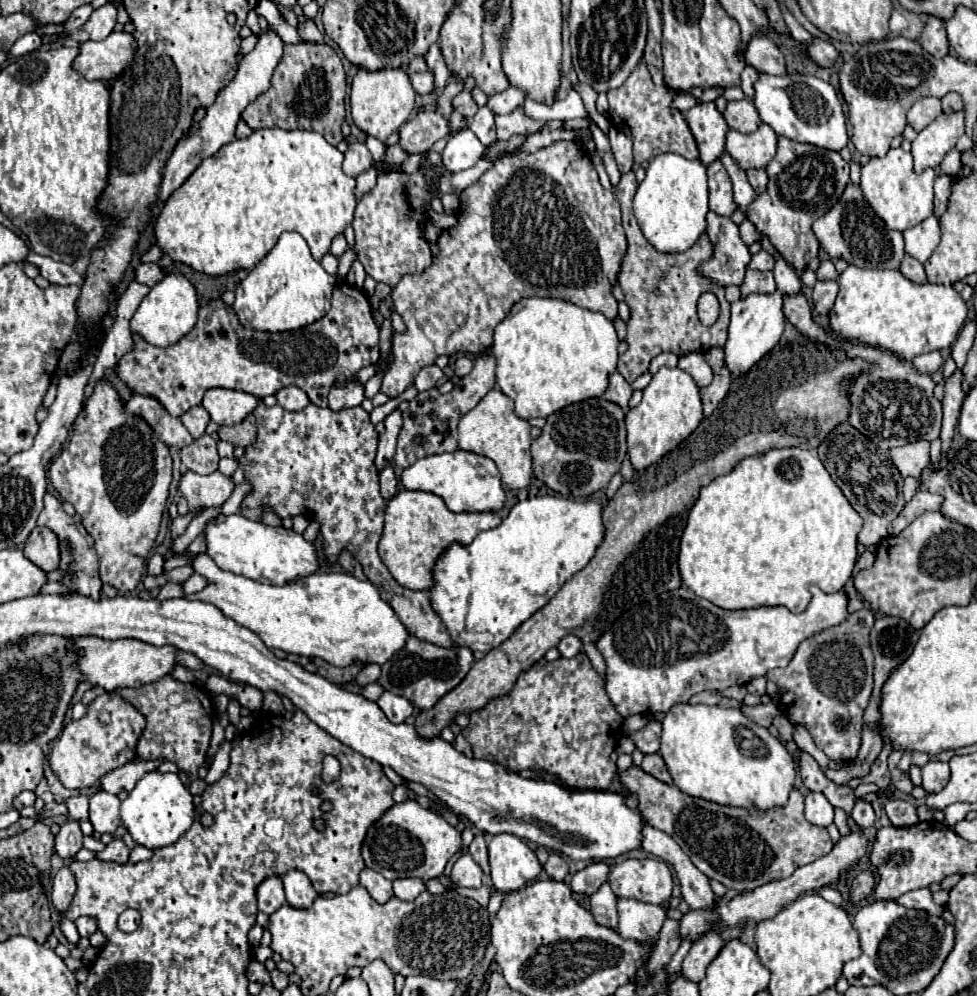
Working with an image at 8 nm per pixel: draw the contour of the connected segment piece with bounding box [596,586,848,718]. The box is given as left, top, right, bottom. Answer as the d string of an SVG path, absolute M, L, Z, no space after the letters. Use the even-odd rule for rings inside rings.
M680 586L664 598L632 610L632 614L626 612L596 640L596 648L606 660L606 692L624 718L632 714L654 716L668 712L674 704L688 702L702 690L724 692L758 676L766 678L770 670L792 660L804 638L844 622L846 606L844 592L824 594L816 588L812 602L800 614L792 614L784 606L732 612Z

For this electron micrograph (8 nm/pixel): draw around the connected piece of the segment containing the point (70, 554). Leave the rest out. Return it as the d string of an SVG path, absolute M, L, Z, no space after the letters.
M50 492L44 496L44 510L38 516L38 526L46 526L50 528L60 542L60 570L64 572L62 584L74 592L74 594L84 594L92 600L100 600L100 590L102 590L102 580L98 576L98 558L96 558L96 548L94 548L94 540L92 536L84 530L82 524L76 524L62 508L60 500L56 496L52 496Z

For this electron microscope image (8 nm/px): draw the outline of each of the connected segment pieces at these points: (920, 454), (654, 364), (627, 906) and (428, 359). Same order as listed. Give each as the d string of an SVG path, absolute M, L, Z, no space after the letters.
M918 440L918 442L904 444L900 448L892 448L890 458L894 460L902 476L912 476L920 480L922 470L930 464L930 442Z
M664 352L664 354L658 354L658 356L656 356L656 358L650 362L650 368L648 368L648 372L650 372L650 374L656 374L660 366L674 368L676 364L678 364L678 358L676 358L674 354L670 354L670 352Z
M618 898L618 934L622 938L634 938L652 942L666 920L662 906L644 904L634 898Z
M574 140L552 142L534 154L514 150L502 156L474 186L462 190L456 218L456 226L442 230L438 238L440 252L432 256L432 264L424 272L406 274L392 288L394 308L406 324L406 332L394 332L392 364L380 388L380 392L392 398L400 396L414 382L416 374L424 366L434 364L442 354L484 354L492 346L496 324L522 298L560 298L600 312L608 320L618 316L612 286L618 280L620 264L628 248L620 220L620 204L614 192L602 188L592 158Z

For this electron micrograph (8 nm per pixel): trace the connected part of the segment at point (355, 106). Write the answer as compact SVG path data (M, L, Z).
M360 68L352 80L352 92L350 92L350 114L354 124L366 132L368 136L374 136L380 142L386 142L392 132L404 124L404 120L410 118L410 112L414 110L414 88L410 84L408 74L402 68L396 70L364 70Z

